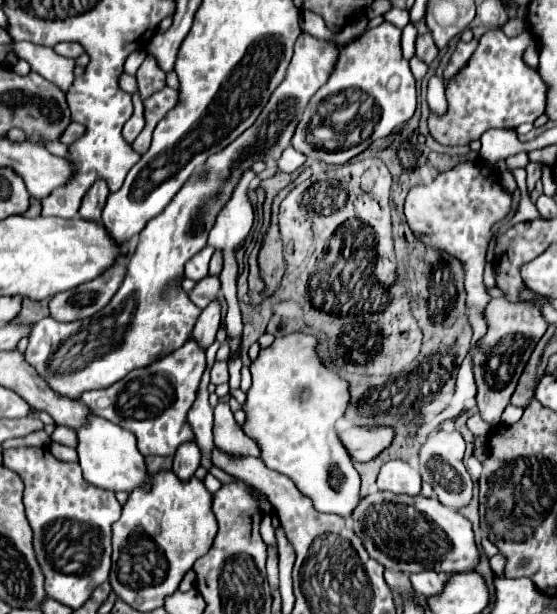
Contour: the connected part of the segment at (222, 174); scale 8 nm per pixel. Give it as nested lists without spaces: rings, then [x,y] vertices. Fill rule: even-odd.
[[[302,34],[294,44],[294,56],[286,70],[286,78],[272,92],[258,120],[238,136],[234,144],[228,144],[222,152],[210,156],[204,168],[190,176],[164,212],[150,220],[150,224],[140,232],[122,288],[114,294],[110,304],[86,320],[62,324],[54,318],[44,318],[34,326],[26,350],[26,362],[36,368],[38,376],[46,380],[50,390],[80,400],[82,392],[108,388],[122,380],[130,370],[152,364],[188,340],[200,310],[178,284],[184,264],[206,246],[208,232],[226,200],[230,200],[244,170],[248,170],[256,160],[274,164],[282,150],[290,146],[294,128],[300,122],[310,96],[314,96],[314,92],[328,80],[338,52],[340,50],[334,42],[322,42],[310,34]],[[66,358],[68,372],[60,366]]]

